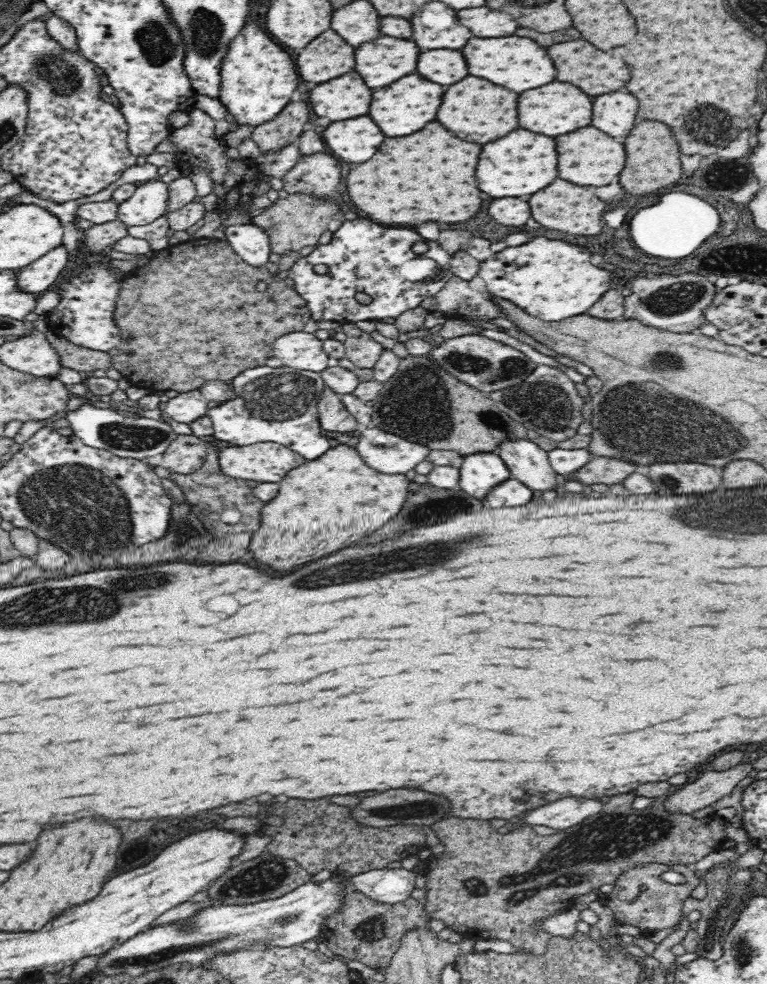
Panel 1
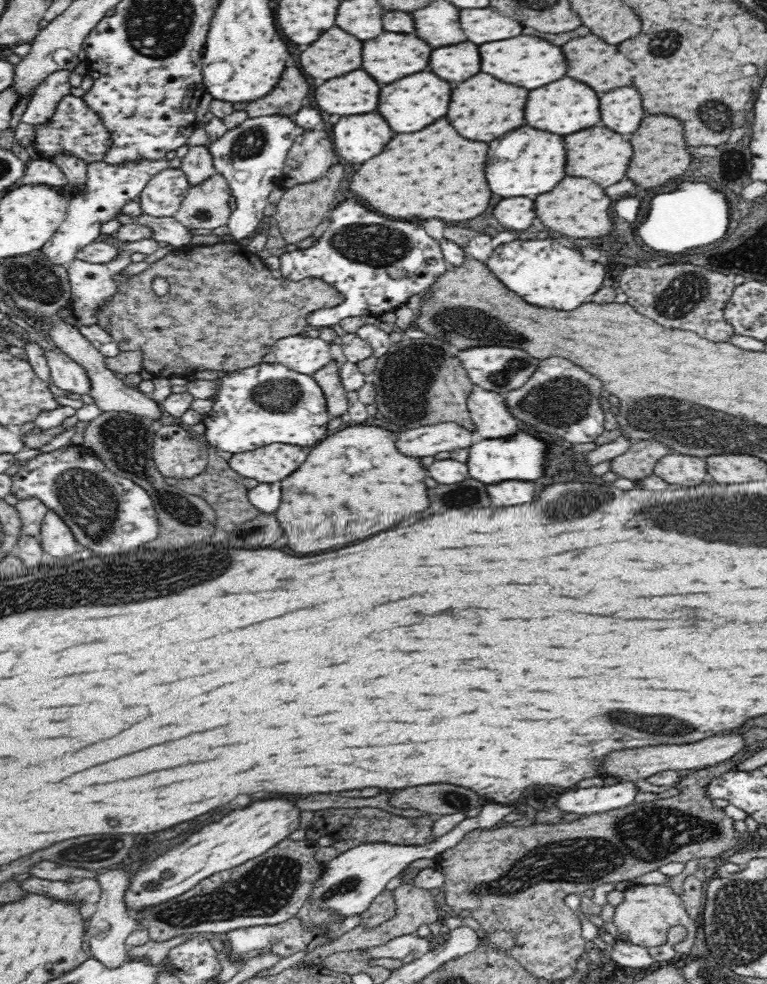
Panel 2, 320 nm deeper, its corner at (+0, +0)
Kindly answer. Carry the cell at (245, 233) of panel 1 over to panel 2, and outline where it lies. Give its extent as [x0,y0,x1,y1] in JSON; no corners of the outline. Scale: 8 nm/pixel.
[209,114,303,242]

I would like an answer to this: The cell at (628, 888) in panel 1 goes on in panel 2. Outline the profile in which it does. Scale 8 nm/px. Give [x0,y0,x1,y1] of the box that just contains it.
[612,883,697,959]

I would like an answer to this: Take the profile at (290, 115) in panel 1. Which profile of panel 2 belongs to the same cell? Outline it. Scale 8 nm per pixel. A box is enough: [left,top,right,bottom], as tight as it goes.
[244,66,310,118]

